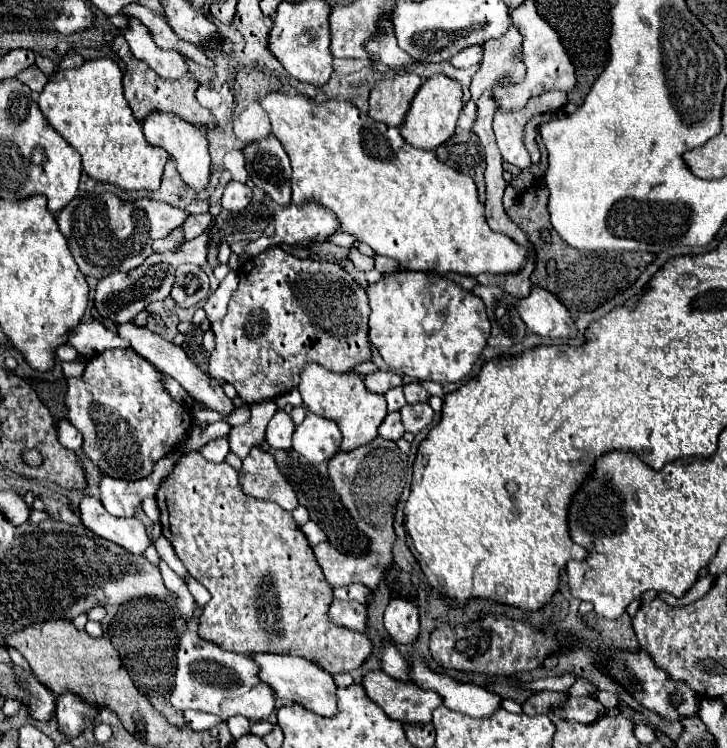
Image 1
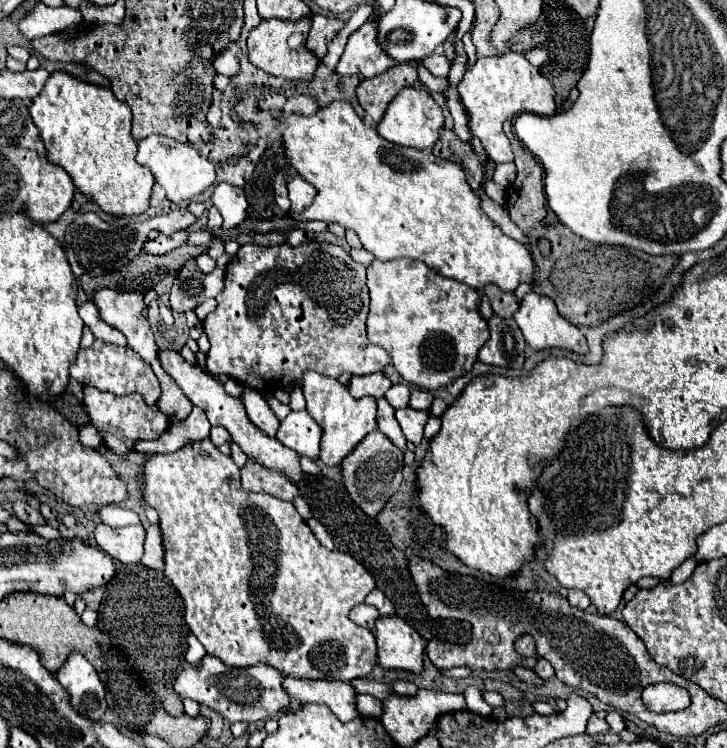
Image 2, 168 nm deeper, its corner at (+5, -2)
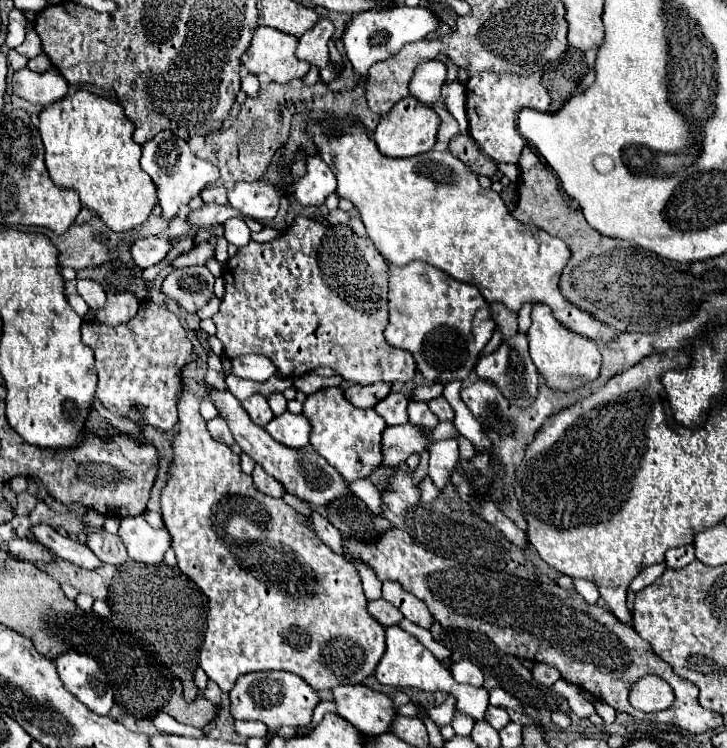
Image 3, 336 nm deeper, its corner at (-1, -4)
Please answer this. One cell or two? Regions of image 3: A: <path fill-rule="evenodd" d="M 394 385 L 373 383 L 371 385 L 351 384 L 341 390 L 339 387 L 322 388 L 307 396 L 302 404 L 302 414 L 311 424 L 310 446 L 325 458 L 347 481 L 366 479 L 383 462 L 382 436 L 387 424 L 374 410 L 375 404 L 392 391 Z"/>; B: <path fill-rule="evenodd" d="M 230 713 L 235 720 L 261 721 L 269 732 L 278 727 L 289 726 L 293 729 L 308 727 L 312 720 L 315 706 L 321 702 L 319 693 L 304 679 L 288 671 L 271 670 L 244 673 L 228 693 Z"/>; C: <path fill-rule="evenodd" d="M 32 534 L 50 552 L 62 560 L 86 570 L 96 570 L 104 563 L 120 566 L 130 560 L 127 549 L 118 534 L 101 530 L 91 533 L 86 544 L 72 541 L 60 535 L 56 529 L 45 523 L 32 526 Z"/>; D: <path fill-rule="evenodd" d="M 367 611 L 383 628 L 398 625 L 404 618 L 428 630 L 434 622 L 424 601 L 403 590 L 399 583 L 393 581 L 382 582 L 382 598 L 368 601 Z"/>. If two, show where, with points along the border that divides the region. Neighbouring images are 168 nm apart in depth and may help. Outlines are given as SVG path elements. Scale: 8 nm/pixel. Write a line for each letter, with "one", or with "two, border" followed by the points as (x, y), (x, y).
A: two, border (342, 390), (343, 395), (355, 406), (359, 408), (373, 408)
B: one
C: two, border (86, 543), (95, 553), (104, 562)
D: two, border (381, 598), (388, 600), (404, 617)

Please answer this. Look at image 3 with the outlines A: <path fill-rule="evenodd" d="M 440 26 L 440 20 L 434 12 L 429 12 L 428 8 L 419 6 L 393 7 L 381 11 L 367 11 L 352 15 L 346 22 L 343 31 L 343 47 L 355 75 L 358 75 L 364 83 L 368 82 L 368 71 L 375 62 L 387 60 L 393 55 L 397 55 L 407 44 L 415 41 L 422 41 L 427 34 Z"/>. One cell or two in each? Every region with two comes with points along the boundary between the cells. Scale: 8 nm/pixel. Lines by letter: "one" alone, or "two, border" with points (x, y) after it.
A: one

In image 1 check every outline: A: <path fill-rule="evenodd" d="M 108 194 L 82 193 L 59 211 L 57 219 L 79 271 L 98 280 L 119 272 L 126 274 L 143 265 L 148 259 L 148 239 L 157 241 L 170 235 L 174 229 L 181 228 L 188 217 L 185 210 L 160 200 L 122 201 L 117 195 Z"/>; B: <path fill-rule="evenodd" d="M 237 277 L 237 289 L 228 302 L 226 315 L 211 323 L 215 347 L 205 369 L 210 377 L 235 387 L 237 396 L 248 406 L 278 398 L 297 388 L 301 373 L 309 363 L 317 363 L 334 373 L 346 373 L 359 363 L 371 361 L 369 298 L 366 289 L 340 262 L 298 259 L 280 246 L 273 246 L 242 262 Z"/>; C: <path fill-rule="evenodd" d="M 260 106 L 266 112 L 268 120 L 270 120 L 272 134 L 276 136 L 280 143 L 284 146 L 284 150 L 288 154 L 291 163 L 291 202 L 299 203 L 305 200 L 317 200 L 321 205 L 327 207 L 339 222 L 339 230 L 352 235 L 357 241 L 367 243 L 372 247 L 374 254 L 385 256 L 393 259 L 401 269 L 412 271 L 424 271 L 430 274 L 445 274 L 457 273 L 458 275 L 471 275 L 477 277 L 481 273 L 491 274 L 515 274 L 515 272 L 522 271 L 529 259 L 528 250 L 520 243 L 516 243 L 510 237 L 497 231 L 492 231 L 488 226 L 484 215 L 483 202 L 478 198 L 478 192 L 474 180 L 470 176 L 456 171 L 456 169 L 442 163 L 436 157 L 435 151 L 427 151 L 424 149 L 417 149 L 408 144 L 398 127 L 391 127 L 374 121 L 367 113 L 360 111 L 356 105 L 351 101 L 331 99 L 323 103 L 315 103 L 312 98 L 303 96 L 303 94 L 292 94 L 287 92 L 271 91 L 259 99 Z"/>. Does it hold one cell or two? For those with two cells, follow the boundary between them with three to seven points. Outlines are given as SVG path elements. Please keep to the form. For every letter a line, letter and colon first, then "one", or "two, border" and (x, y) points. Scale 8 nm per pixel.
A: one
B: one
C: one

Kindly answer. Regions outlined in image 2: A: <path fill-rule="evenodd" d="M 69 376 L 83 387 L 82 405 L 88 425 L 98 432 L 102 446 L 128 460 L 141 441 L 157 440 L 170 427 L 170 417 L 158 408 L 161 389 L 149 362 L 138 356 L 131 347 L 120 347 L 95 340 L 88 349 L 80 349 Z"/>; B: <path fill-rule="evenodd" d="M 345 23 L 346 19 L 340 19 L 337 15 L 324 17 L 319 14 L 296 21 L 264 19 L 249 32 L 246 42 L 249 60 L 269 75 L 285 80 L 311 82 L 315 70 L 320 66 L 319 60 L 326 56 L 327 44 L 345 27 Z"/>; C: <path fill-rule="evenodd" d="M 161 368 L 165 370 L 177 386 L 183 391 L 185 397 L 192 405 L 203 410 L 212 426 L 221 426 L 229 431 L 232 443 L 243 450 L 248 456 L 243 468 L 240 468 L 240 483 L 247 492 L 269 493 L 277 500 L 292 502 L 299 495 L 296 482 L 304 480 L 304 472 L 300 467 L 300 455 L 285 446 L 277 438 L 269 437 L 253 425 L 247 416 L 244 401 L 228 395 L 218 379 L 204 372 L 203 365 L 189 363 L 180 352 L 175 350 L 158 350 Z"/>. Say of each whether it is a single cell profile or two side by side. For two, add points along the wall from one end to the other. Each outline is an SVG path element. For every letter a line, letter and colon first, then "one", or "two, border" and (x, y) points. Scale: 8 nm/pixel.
A: two, border (82, 386), (90, 384), (97, 389), (115, 394), (137, 392), (149, 404), (156, 402)
B: two, border (312, 18), (305, 43), (319, 59)
C: two, border (248, 458), (253, 458), (269, 468), (277, 468), (295, 482)

